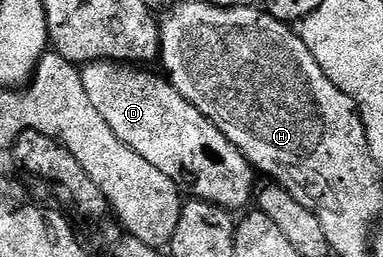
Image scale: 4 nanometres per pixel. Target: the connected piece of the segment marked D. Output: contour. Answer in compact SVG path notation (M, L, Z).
M86 62L83 63L80 75L82 76L82 88L86 88L86 96L90 104L102 115L102 120L110 124L110 132L126 144L126 148L134 148L142 160L147 160L162 172L162 176L170 176L174 184L180 187L185 195L191 196L198 202L209 202L215 206L221 206L229 212L243 211L248 201L253 201L254 191L257 189L257 171L242 156L242 152L190 100L186 100L173 88L171 81L159 73L147 74L147 69L137 68L132 64L123 62Z

